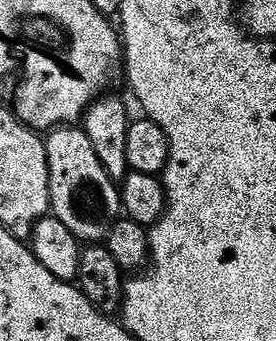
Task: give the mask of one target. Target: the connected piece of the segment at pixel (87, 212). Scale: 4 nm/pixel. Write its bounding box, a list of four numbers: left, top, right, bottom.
[45,127,123,245]

